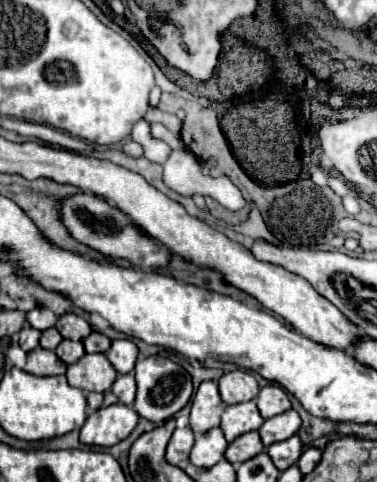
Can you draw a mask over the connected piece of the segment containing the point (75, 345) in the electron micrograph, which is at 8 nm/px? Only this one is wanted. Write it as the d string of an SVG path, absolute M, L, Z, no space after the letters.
M64 339L64 341L56 347L56 355L58 355L66 365L76 363L84 353L86 353L86 351L84 351L84 345L82 345L80 341Z

